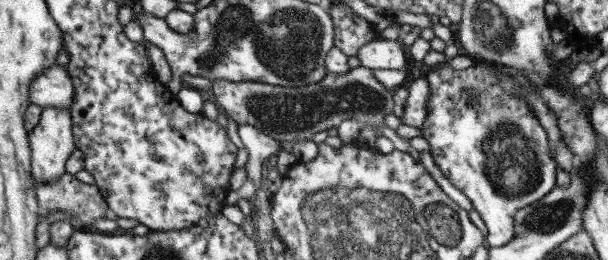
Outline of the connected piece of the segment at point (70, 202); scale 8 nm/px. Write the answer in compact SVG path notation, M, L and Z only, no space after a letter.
M64 173L49 183L35 184L41 212L69 212L84 226L106 217L107 204L96 185L82 183L75 175Z

